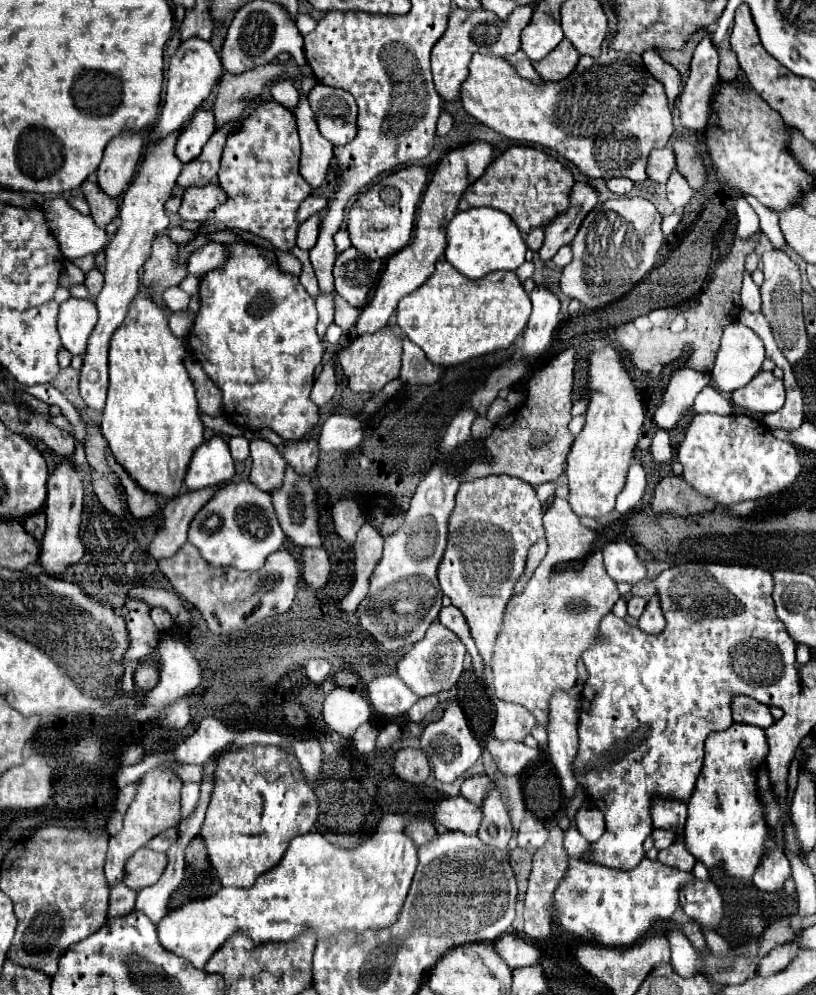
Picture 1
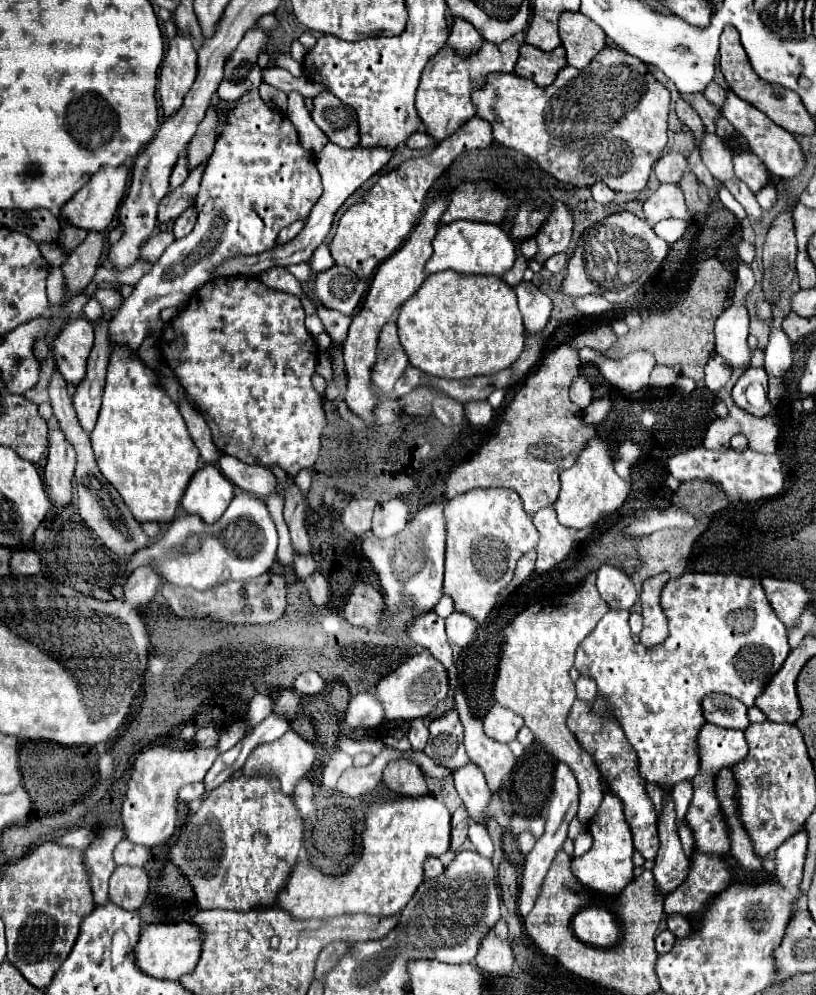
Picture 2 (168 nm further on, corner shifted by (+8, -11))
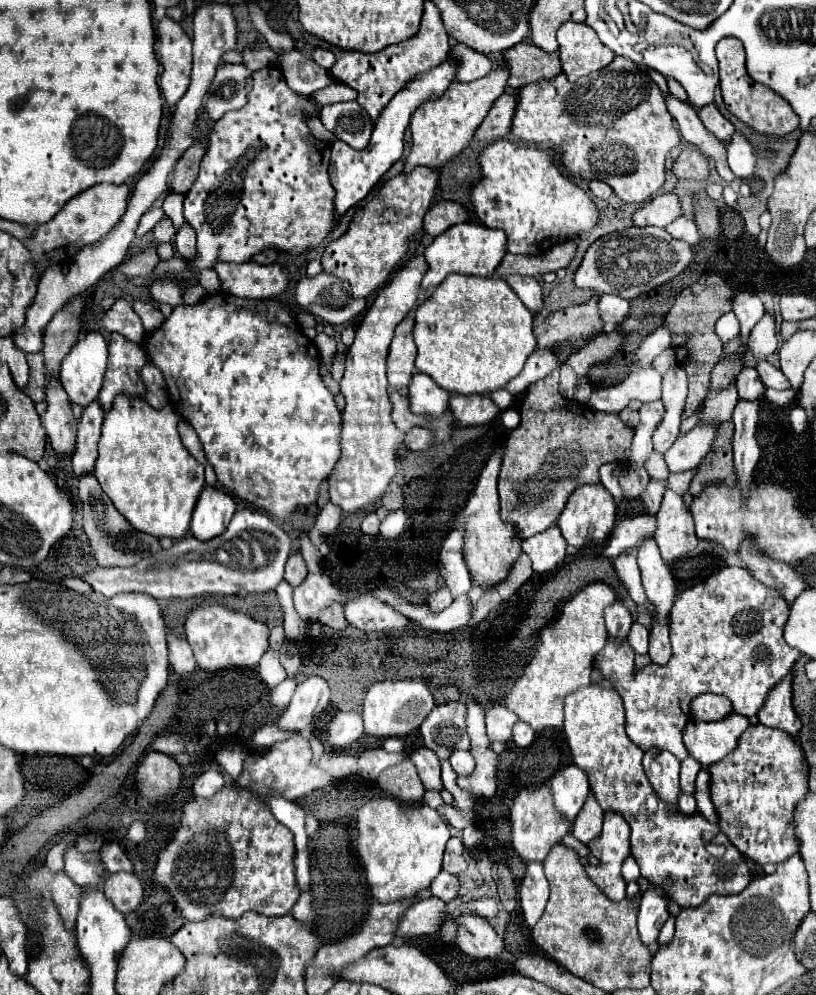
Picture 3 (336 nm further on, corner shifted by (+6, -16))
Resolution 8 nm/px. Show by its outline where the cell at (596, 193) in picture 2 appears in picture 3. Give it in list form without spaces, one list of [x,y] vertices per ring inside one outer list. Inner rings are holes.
[[[590,180],[590,192],[596,196],[596,198],[602,198],[602,200],[606,200],[606,198],[610,198],[610,194],[612,194],[612,188],[606,184],[606,182],[602,182],[602,180]]]

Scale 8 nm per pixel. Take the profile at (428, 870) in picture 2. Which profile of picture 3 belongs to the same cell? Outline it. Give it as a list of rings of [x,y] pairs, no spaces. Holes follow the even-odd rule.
[[[444,870],[434,878],[434,884],[430,886],[432,896],[436,896],[436,898],[440,898],[440,900],[444,900],[444,902],[452,902],[452,900],[458,896],[458,890],[460,890],[458,876],[448,874],[448,872],[444,872]]]

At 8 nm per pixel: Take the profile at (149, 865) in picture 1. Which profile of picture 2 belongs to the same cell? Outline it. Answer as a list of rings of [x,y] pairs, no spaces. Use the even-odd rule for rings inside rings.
[[[116,867],[110,877],[110,901],[126,911],[142,907],[148,895],[148,873],[142,867]]]

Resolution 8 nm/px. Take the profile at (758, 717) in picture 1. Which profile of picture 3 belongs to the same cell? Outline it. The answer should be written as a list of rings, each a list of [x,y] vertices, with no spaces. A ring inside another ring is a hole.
[[[702,694],[696,696],[690,702],[690,710],[692,710],[692,718],[694,720],[704,720],[704,722],[714,722],[714,720],[722,720],[722,716],[732,712],[732,704],[730,700],[726,700],[726,696],[720,694]]]

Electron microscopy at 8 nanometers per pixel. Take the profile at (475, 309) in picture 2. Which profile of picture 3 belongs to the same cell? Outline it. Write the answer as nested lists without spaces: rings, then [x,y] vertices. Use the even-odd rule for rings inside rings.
[[[448,276],[416,310],[416,368],[448,392],[484,394],[500,390],[520,374],[526,358],[536,350],[532,328],[532,312],[506,280],[498,276]]]

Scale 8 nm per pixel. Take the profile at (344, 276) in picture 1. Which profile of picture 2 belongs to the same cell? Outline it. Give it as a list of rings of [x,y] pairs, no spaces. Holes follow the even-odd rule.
[[[334,265],[328,271],[318,273],[314,291],[324,307],[336,309],[344,315],[354,315],[368,287],[368,279],[358,279],[344,265]]]

